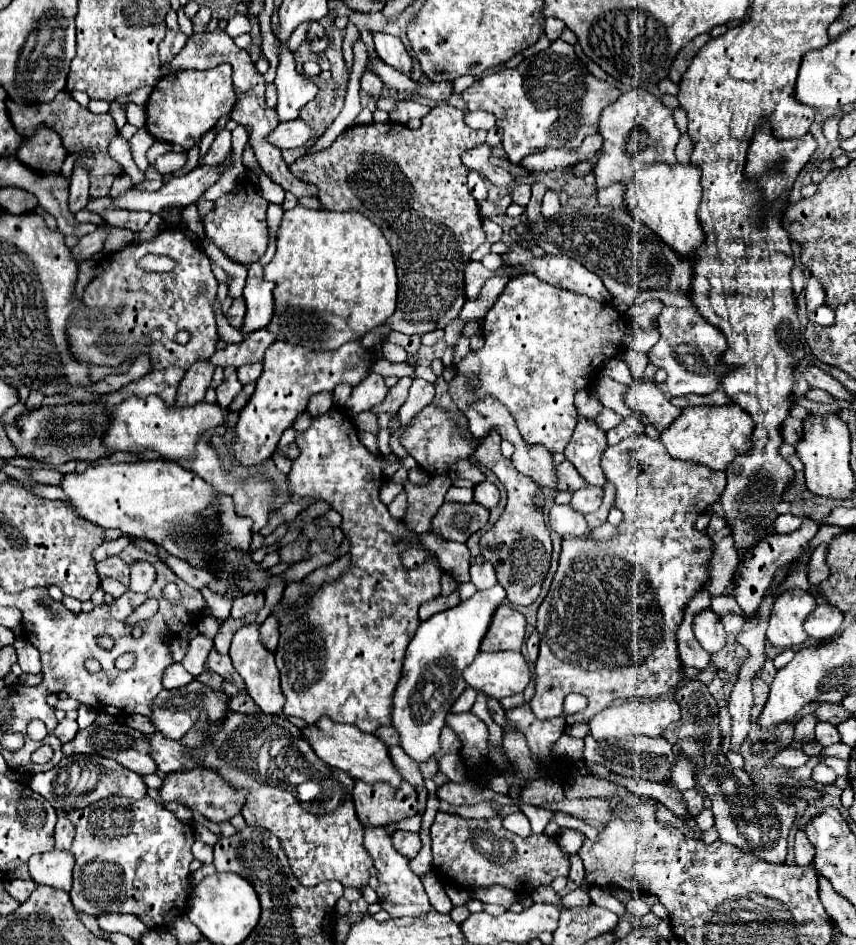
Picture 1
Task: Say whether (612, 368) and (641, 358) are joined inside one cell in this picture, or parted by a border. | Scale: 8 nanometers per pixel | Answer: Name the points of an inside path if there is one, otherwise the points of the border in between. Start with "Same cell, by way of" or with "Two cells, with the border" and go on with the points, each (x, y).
Two cells, with the border (616, 356), (621, 361), (627, 363), (634, 380)

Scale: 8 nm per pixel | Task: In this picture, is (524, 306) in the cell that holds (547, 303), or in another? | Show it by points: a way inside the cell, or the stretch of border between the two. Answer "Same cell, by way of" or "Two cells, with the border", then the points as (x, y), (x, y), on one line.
Same cell, by way of (535, 301)

